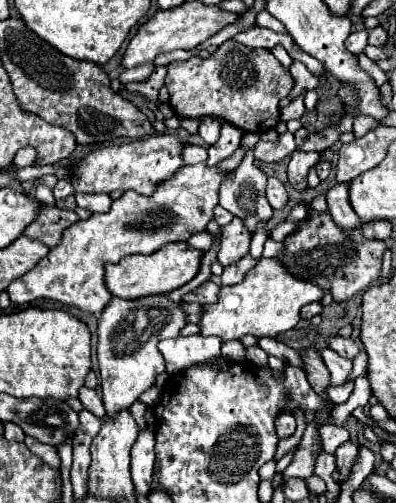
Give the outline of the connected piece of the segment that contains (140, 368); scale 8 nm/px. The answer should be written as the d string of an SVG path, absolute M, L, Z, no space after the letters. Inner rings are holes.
M149 295L141 299L111 297L99 317L97 359L101 371L103 405L109 415L133 405L133 401L153 387L155 377L165 371L165 359L157 349L161 339L177 337L187 325L187 313L181 303L173 303L167 295Z

